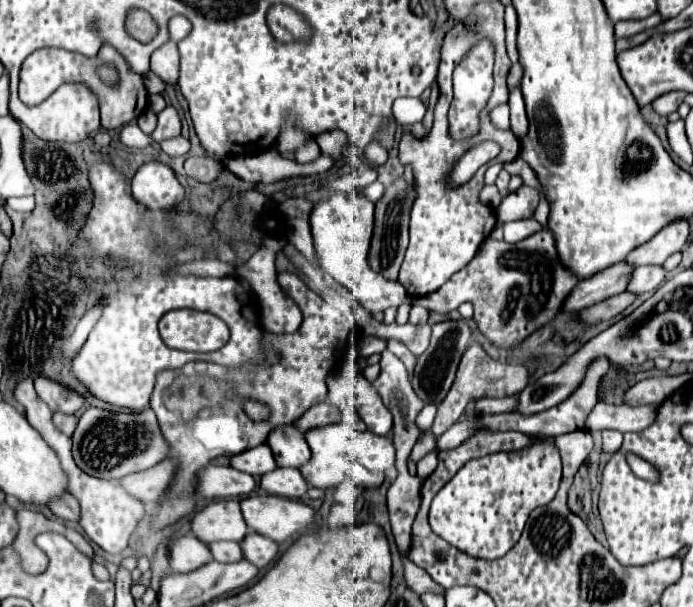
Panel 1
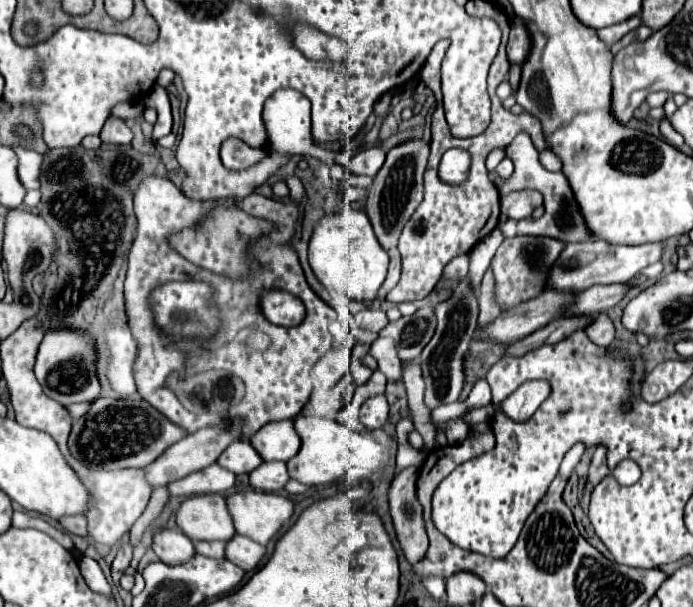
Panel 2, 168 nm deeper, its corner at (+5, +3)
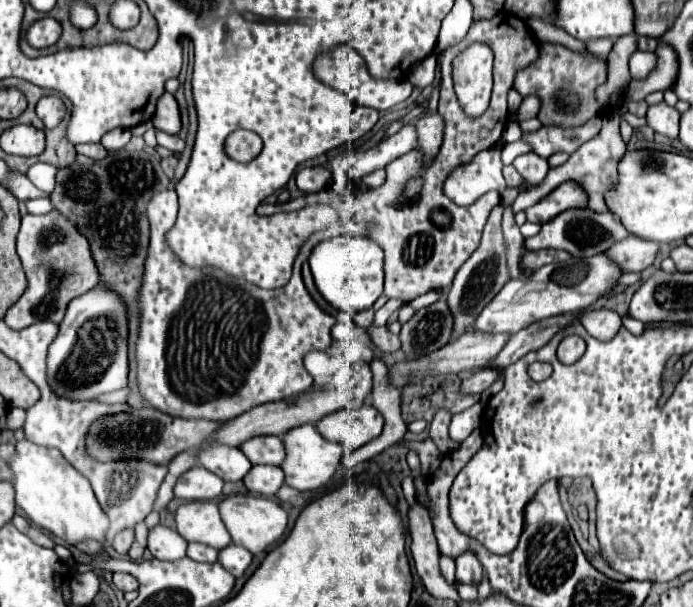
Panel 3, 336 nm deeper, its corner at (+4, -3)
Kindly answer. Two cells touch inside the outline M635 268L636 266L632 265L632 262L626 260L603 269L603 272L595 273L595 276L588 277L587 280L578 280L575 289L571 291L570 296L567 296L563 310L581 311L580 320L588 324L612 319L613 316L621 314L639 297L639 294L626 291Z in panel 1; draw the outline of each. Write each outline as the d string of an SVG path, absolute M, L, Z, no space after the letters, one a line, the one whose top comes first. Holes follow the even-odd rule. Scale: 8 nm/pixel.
M622 261L595 273L587 280L578 280L577 286L565 300L563 310L573 312L592 307L609 297L620 295L627 290L636 266L632 262Z
M625 291L620 295L607 298L607 300L600 301L596 305L589 308L584 308L580 312L580 320L588 324L598 323L600 321L612 319L613 316L621 314L625 311L634 301L637 300L639 294Z

